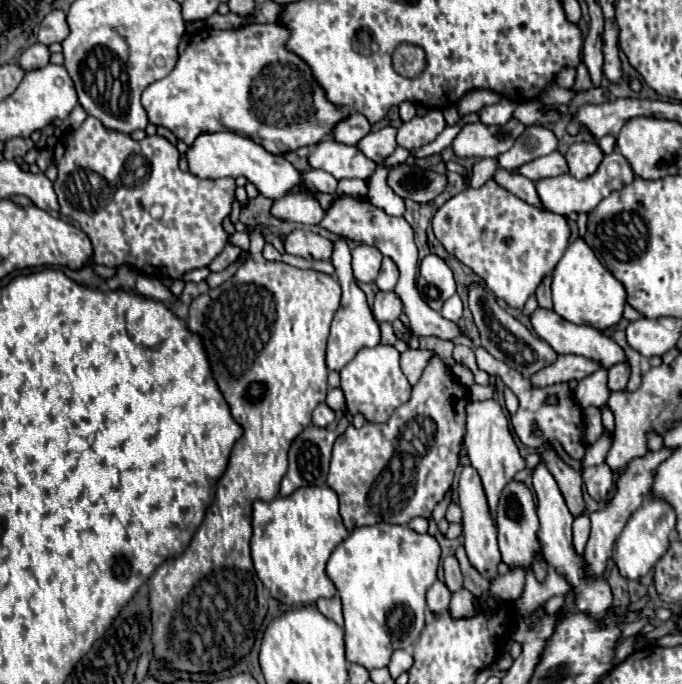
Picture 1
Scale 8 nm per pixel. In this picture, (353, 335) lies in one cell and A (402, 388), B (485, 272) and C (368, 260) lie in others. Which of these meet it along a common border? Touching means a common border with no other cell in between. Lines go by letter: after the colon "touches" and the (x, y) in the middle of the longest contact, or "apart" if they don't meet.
A: touches (357, 353)
B: apart
C: touches (351, 268)

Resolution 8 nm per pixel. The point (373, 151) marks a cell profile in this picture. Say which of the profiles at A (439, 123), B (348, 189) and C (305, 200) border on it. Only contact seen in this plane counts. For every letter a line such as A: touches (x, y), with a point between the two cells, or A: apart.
A: touches (396, 135)
B: apart
C: apart

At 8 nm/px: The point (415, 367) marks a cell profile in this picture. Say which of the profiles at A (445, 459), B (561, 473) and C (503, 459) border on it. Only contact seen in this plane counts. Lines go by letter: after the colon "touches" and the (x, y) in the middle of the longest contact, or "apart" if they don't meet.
A: touches (423, 370)
B: apart
C: apart

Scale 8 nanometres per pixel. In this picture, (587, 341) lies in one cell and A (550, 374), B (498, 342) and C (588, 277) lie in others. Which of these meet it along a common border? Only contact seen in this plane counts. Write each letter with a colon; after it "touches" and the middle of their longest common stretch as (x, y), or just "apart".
A: touches (584, 356)
B: touches (547, 343)
C: touches (577, 323)

